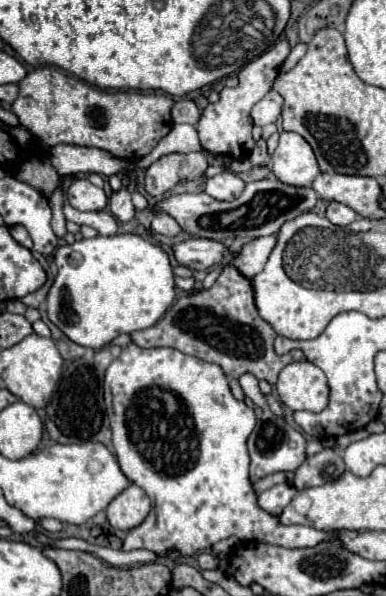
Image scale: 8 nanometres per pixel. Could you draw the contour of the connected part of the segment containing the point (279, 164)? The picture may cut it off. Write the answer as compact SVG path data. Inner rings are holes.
M281 131L279 145L271 155L271 171L287 185L309 187L319 175L319 165L311 145L293 131Z

